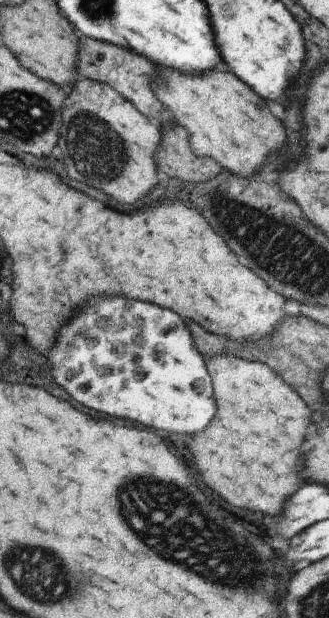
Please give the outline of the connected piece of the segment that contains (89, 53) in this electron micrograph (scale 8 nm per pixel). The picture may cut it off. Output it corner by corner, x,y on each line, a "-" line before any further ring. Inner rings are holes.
81,35
76,47
78,47
78,53
76,53
76,72
78,76
110,85
120,97
129,101
136,108
136,111
139,111
144,117
155,122
162,131
168,129
171,124
176,124
171,119
170,113
154,97
154,91
150,89
150,83
158,75
152,63
148,63
144,57
136,55
132,50
124,51
124,47
102,43
102,41
96,41
96,39

